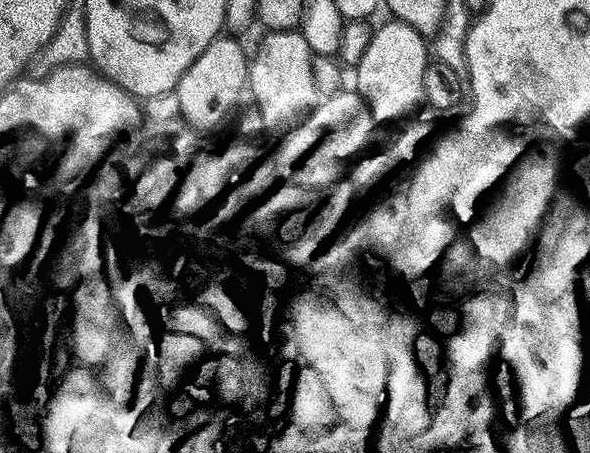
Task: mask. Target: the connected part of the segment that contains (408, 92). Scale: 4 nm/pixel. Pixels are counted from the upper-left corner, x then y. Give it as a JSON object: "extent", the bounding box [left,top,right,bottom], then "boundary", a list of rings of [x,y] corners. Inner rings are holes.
{"extent":[356,19,428,122],"boundary":[[[386,19],[379,29],[375,28],[370,35],[370,42],[356,66],[358,86],[356,92],[366,106],[375,122],[398,121],[409,118],[418,105],[423,104],[424,71],[428,64],[426,57],[427,38],[418,33],[408,23],[397,19]]]}

